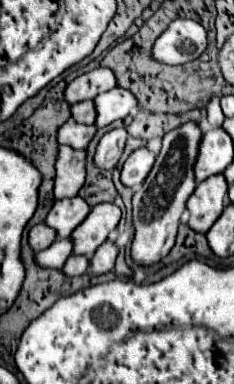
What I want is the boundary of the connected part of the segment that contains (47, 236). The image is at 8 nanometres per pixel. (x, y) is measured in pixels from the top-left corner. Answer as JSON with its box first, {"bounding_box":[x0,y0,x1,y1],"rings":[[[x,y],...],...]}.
{"bounding_box":[29,224,57,252],"rings":[[[37,224],[37,226],[33,226],[31,232],[29,232],[29,244],[31,244],[31,248],[37,250],[37,252],[43,250],[43,248],[47,248],[47,246],[51,246],[55,240],[57,240],[55,230],[51,230],[51,228],[45,226],[45,224]]]}

